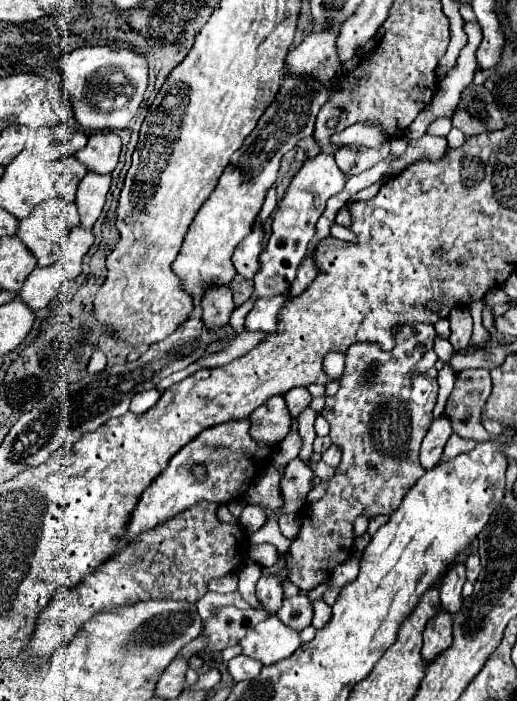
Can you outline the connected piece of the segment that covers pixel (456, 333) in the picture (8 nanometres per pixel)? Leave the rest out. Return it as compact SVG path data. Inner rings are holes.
M454 307L450 313L448 313L448 319L450 319L450 337L448 341L452 343L454 351L462 351L470 345L470 335L472 335L472 317L468 313L466 307Z

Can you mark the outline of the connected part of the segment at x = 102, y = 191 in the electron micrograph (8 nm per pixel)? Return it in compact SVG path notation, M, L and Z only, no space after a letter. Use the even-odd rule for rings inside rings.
M88 171L86 179L80 181L76 193L76 205L80 213L80 225L84 229L92 229L92 225L100 217L108 189L110 189L110 175L96 175Z

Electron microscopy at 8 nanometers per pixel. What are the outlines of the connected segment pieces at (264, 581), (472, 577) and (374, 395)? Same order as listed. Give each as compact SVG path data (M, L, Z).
M262 573L262 577L256 583L256 595L262 601L268 615L274 615L280 609L280 603L284 599L282 581L286 579L282 579L278 573Z
M474 549L470 555L468 555L468 559L466 559L466 577L468 577L468 581L476 581L476 577L478 577L478 573L480 573L480 555L478 555L478 551Z
M412 323L394 331L396 345L392 351L384 351L378 343L354 343L348 347L340 391L334 397L326 397L326 407L322 409L322 415L330 423L330 437L334 445L342 449L342 461L328 479L326 495L302 509L300 531L290 545L288 579L302 591L310 591L318 583L328 581L335 567L351 556L350 537L356 517L366 515L370 519L374 515L392 515L412 485L426 473L420 463L420 445L434 421L432 411L438 397L438 383L428 375L416 373L416 363L434 347L434 337L436 329L432 323Z

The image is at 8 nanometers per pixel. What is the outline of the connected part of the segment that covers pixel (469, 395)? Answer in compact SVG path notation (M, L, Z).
M466 369L456 375L454 391L446 403L446 413L454 423L454 433L464 439L484 441L492 435L482 427L480 415L486 399L492 393L490 371L486 369Z

